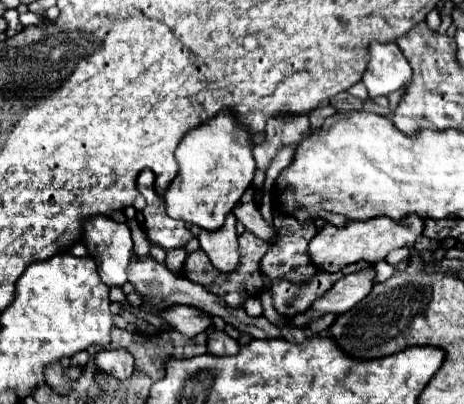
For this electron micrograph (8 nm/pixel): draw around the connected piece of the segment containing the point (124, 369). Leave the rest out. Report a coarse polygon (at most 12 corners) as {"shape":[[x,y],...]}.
{"shape":[[123,349],[99,351],[94,362],[107,377],[133,375],[133,357]]}

